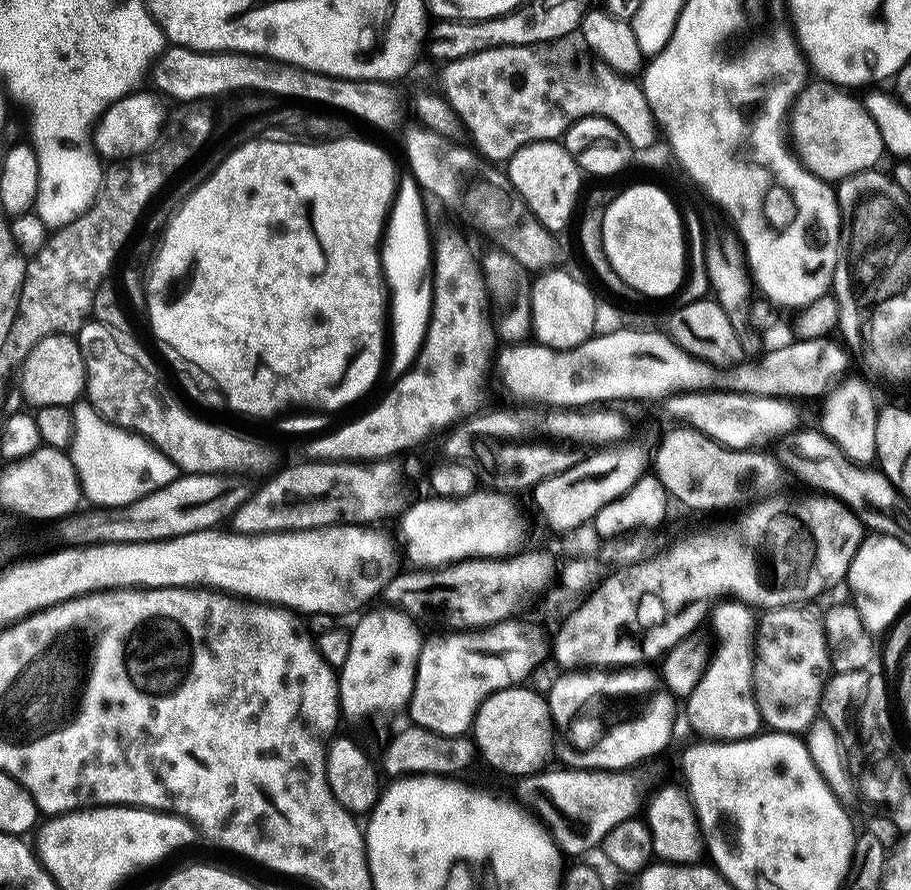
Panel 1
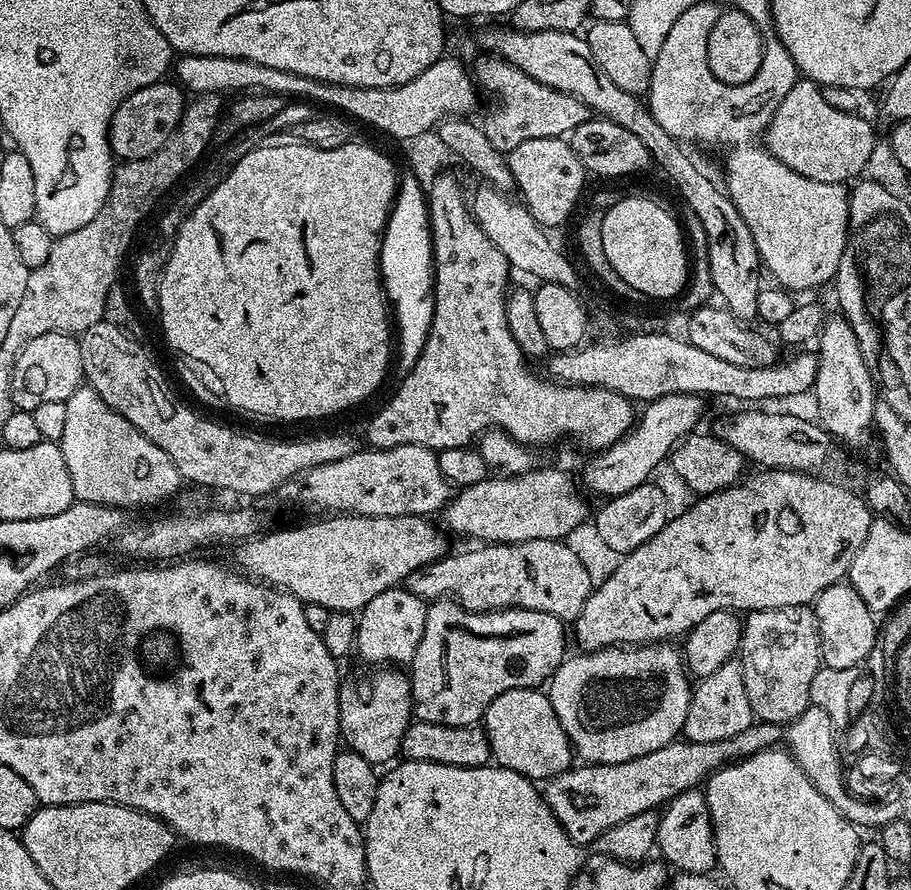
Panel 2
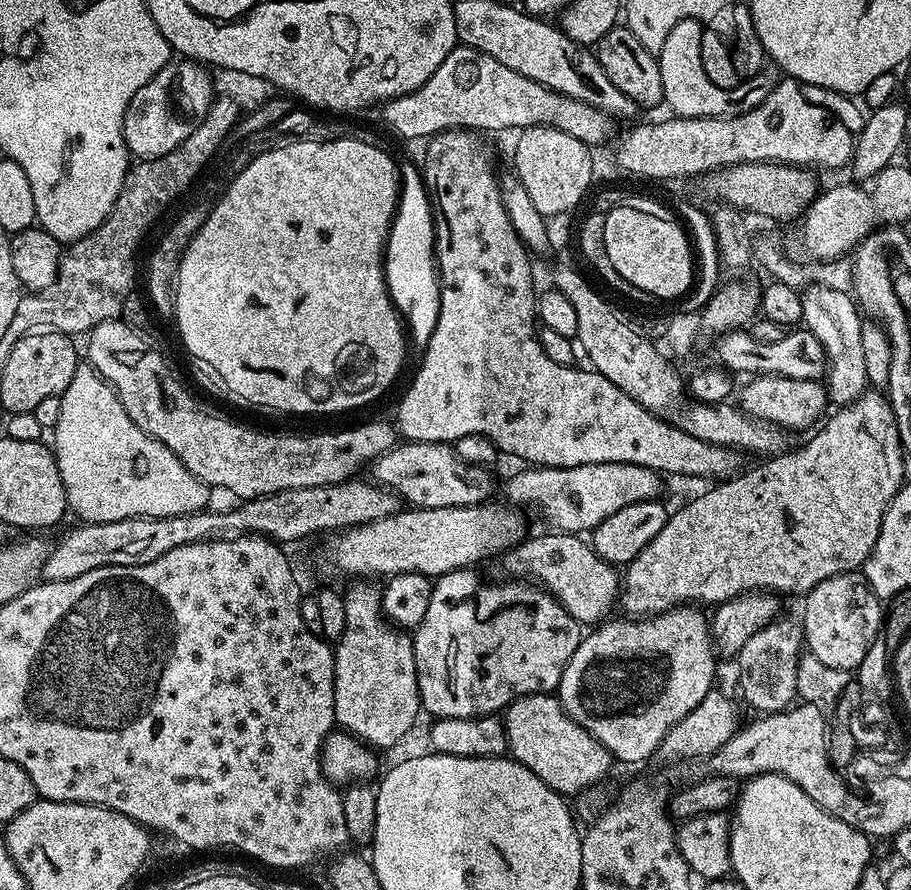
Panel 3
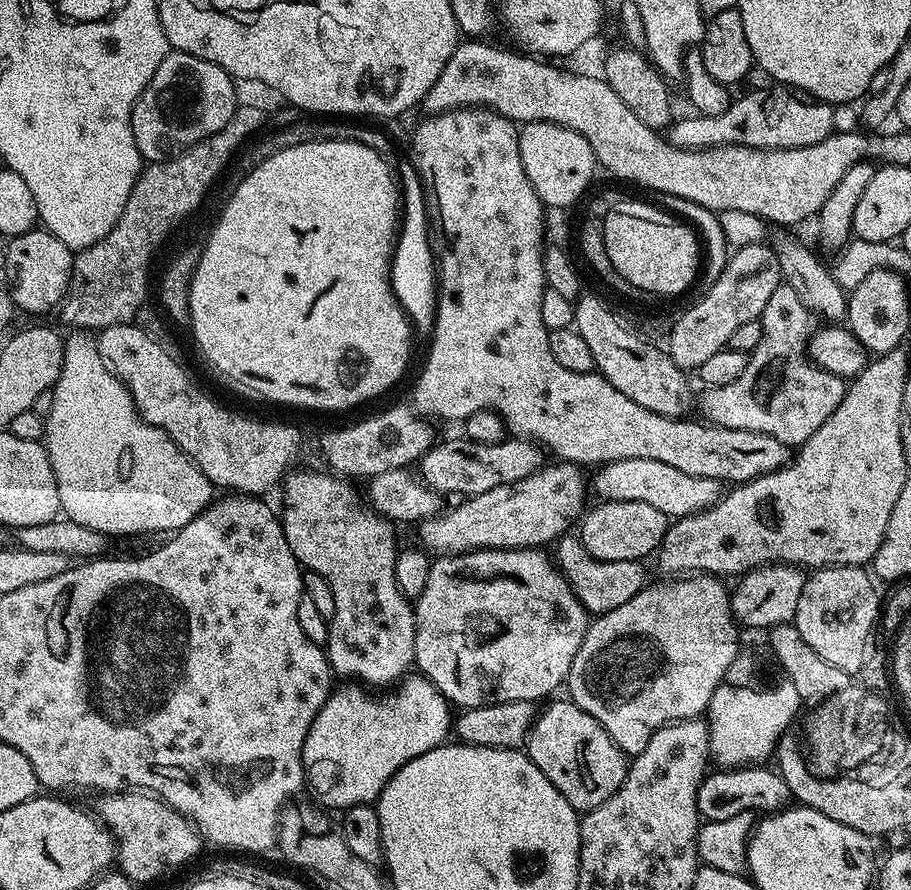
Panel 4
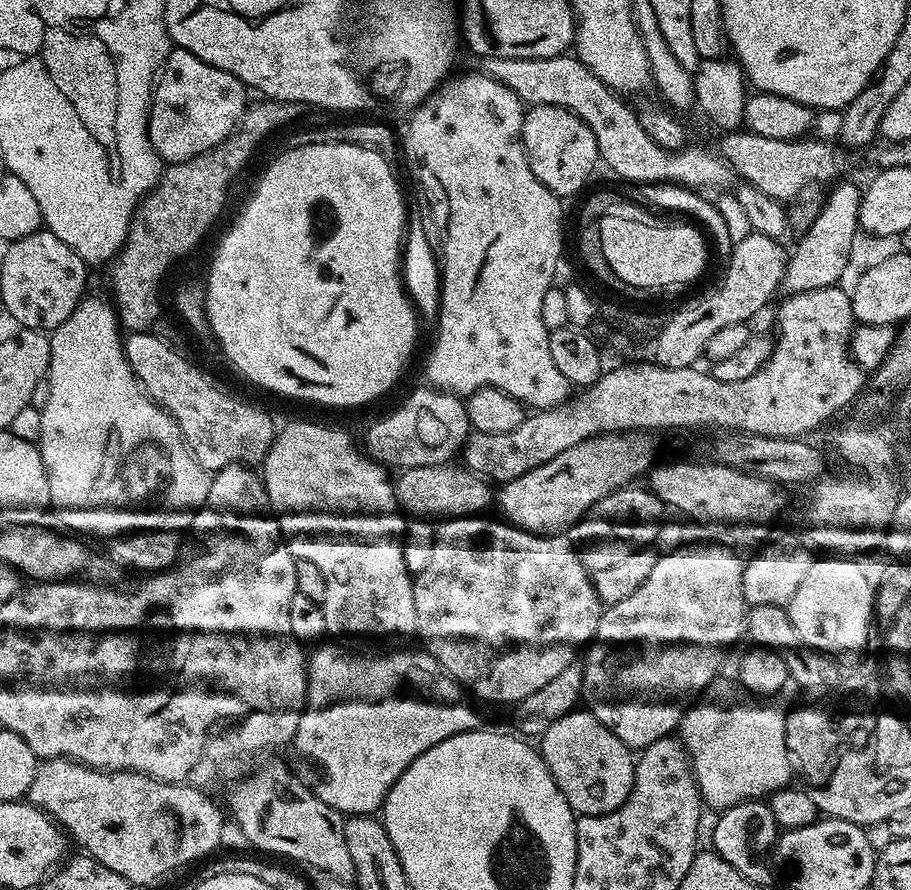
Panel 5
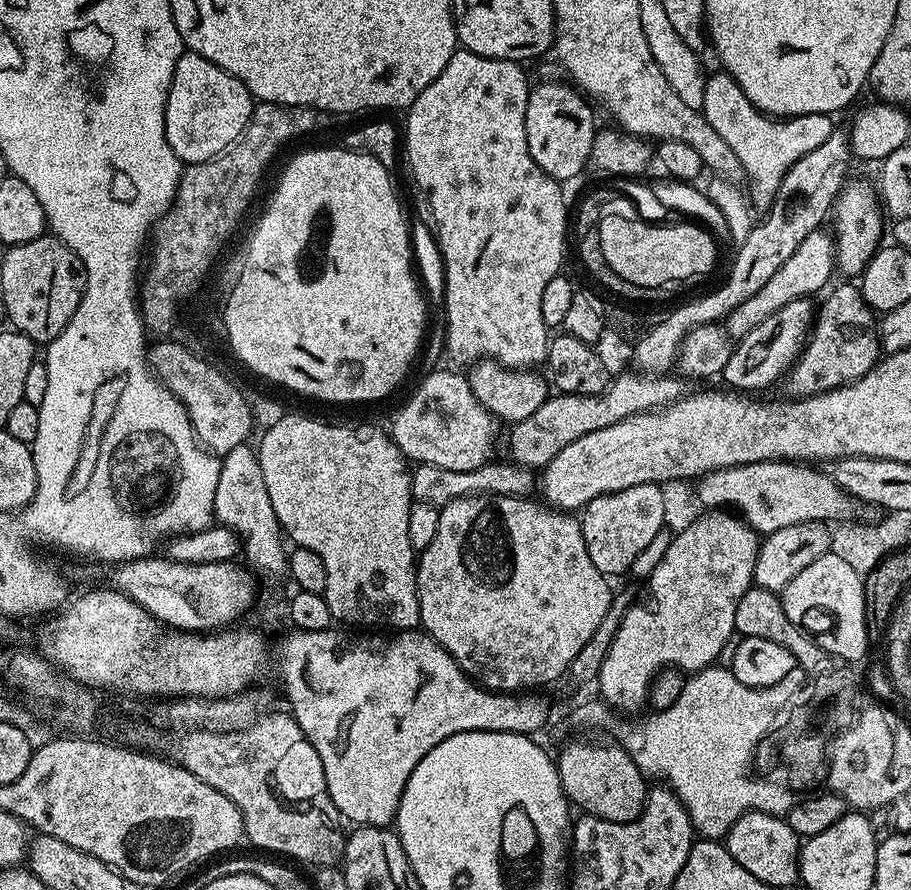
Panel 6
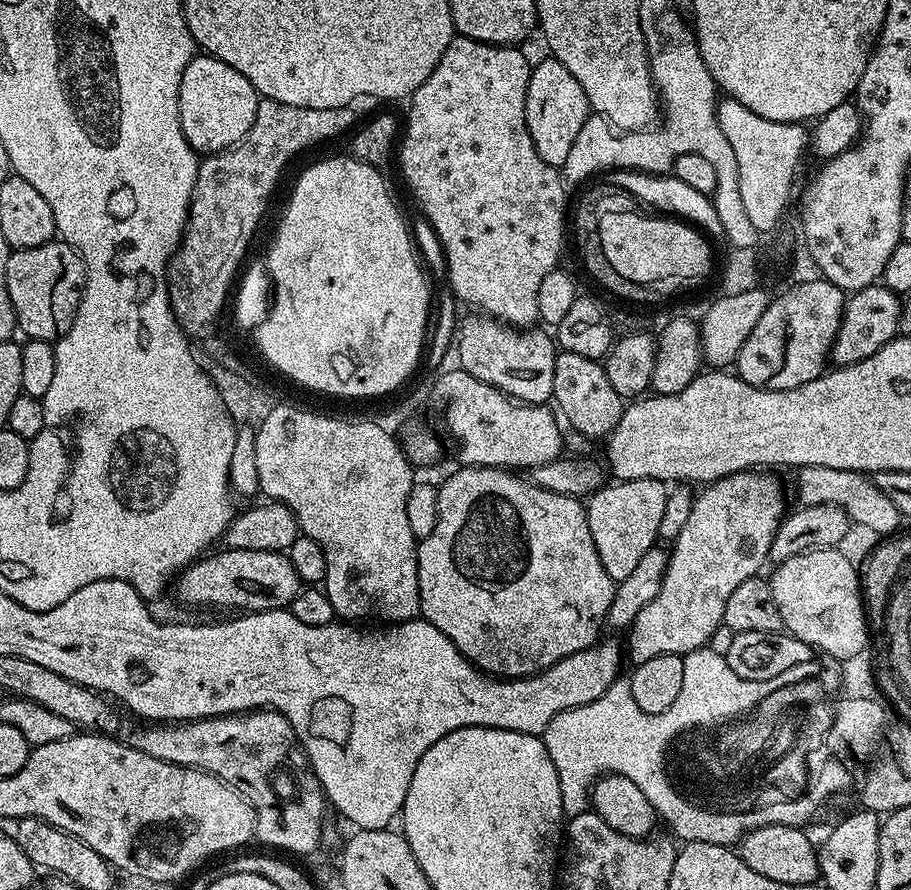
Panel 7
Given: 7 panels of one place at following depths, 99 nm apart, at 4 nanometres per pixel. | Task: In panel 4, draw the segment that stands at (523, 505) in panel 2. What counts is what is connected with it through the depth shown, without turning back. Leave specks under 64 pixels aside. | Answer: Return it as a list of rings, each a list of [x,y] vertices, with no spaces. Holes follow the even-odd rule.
[[[634,458],[614,460],[601,465],[595,472],[594,490],[601,501],[638,501],[653,506],[671,519],[692,516],[717,503],[722,495],[721,481],[696,478],[654,459]]]

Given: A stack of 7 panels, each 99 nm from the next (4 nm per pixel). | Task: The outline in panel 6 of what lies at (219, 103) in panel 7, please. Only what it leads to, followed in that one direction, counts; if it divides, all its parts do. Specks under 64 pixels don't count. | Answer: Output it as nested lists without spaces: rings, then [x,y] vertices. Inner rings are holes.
[[[187,50],[178,58],[178,66],[174,66],[174,78],[170,82],[170,90],[166,98],[164,121],[166,122],[166,142],[170,142],[170,150],[181,162],[181,165],[206,162],[220,156],[239,140],[246,130],[248,119],[252,117],[254,97],[248,88],[234,74],[222,70],[222,66],[214,66],[197,52]]]

